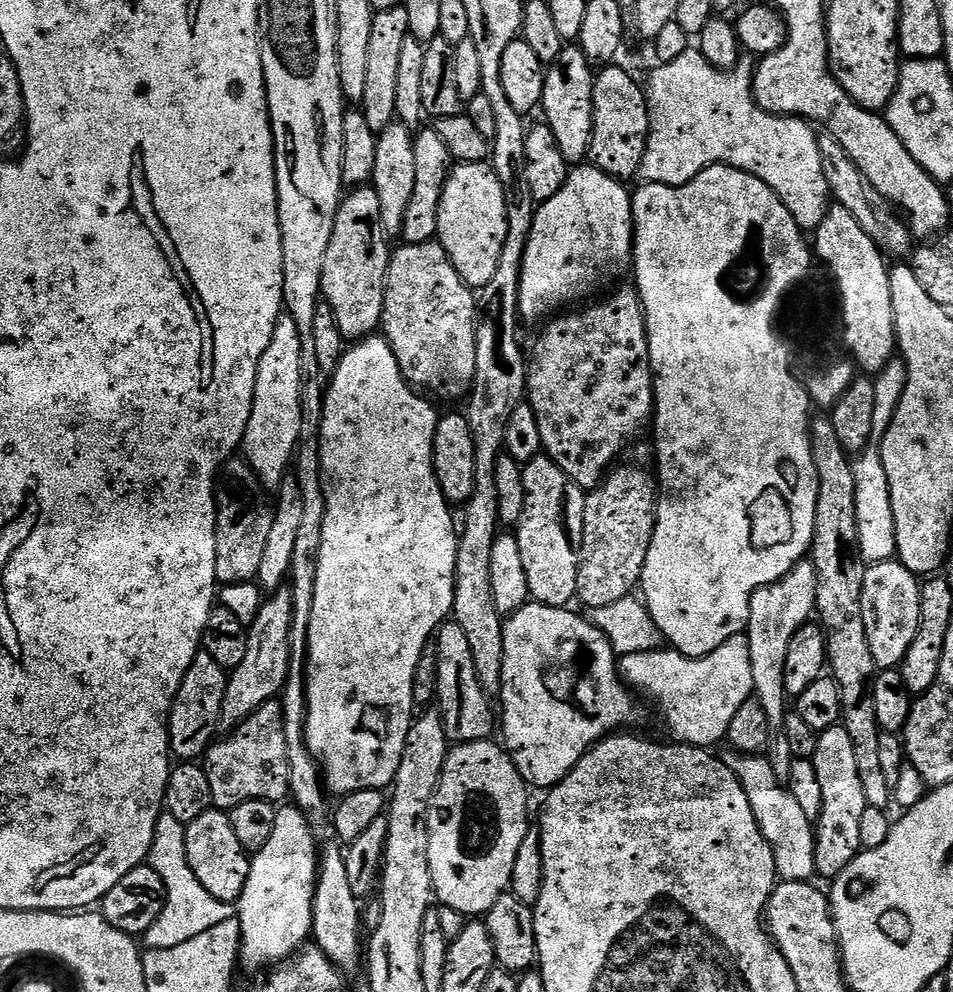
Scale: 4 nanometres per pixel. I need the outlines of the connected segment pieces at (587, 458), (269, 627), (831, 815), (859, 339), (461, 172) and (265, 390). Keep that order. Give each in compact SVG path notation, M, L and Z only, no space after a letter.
M632 286L618 289L612 300L592 304L585 312L559 316L552 318L557 320L549 319L543 325L544 333L536 344L536 353L533 356L531 353L526 400L538 414L543 455L558 462L558 466L562 466L564 473L579 488L591 490L621 459L619 456L623 454L624 447L647 424L649 427L653 419L654 381L652 364L648 361L648 327L644 325L640 294Z
M281 586L265 599L263 606L258 610L258 618L253 624L248 625L248 641L242 666L231 669L226 694L222 698L220 724L226 726L225 729L238 727L243 720L250 718L250 714L254 714L254 710L258 710L266 702L277 699L283 693L292 661L290 630L293 622L292 589Z
M842 726L828 728L818 735L818 750L811 759L818 774L818 786L822 786L820 819L815 821L816 859L815 875L835 878L850 866L852 859L861 852L860 830L862 810L869 806L866 794L862 794L862 778L858 778L858 762L854 758L854 742Z
M833 203L829 207L826 218L816 227L814 239L815 254L822 254L831 262L836 276L840 276L842 295L846 297L850 331L843 343L852 351L851 359L865 373L878 374L898 352L894 306L890 298L892 278L889 265L884 265L886 258L870 234L858 226L858 218L841 204Z
M457 163L442 194L442 202L438 206L438 243L446 250L450 262L458 270L458 274L473 290L483 290L494 278L494 270L498 270L498 258L502 258L502 242L506 242L506 198L502 190L502 182L492 169L491 163L479 164Z
M281 315L274 326L270 346L258 362L250 422L244 431L243 455L265 488L279 488L289 475L302 434L302 338L293 316Z

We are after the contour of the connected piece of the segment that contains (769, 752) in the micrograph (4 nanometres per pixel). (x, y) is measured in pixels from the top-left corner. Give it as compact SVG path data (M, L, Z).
M810 560L800 561L784 576L770 586L760 587L751 596L750 618L746 629L746 639L750 646L751 676L755 697L766 711L770 738L767 739L765 755L773 767L774 778L784 787L790 786L790 770L795 756L787 740L786 718L788 695L785 690L786 654L790 642L815 613L817 594L816 568Z

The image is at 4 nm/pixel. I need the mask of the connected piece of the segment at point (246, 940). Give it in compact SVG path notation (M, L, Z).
M281 807L276 814L274 834L270 834L270 842L266 842L266 846L262 846L262 850L251 857L250 874L238 901L238 919L241 924L242 960L252 968L264 968L267 964L279 965L295 957L297 951L309 943L314 918L316 878L320 871L318 844L316 848L316 840L312 835L314 829L299 808Z

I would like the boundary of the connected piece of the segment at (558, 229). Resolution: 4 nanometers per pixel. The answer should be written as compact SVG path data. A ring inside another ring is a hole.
M576 166L569 171L568 180L562 190L558 190L554 198L543 201L537 207L520 279L520 315L525 321L543 321L549 314L557 311L555 308L559 304L568 304L571 300L582 299L583 296L592 296L596 288L606 287L611 280L618 279L627 268L629 271L633 267L632 192L624 188L627 187L621 181L607 176L601 168Z

